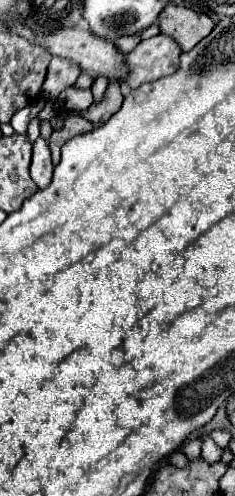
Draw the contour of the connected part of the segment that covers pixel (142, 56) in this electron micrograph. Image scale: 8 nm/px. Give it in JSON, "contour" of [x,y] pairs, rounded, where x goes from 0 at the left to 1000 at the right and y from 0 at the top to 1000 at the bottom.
{"contour":[[[698,69],[604,81],[553,109],[528,113],[536,157],[519,173],[570,181],[621,165],[655,165],[689,153],[749,145],[766,105],[774,101],[749,81]]]}

